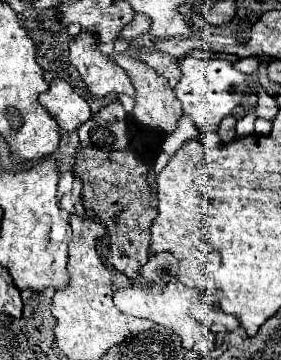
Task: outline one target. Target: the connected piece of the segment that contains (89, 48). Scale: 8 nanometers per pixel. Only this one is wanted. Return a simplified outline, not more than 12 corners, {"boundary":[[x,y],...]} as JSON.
{"boundary":[[94,34],[70,42],[70,62],[88,92],[134,96],[126,72],[96,48]]}

